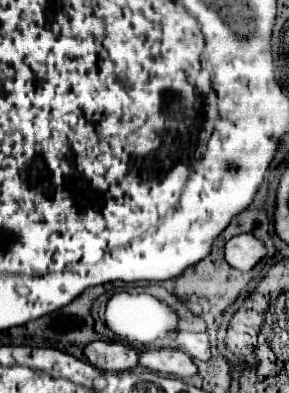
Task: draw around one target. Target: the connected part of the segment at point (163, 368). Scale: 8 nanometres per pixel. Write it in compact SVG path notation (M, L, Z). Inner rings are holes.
M142 349L138 353L138 363L150 371L174 377L192 377L196 375L194 361L176 349Z

